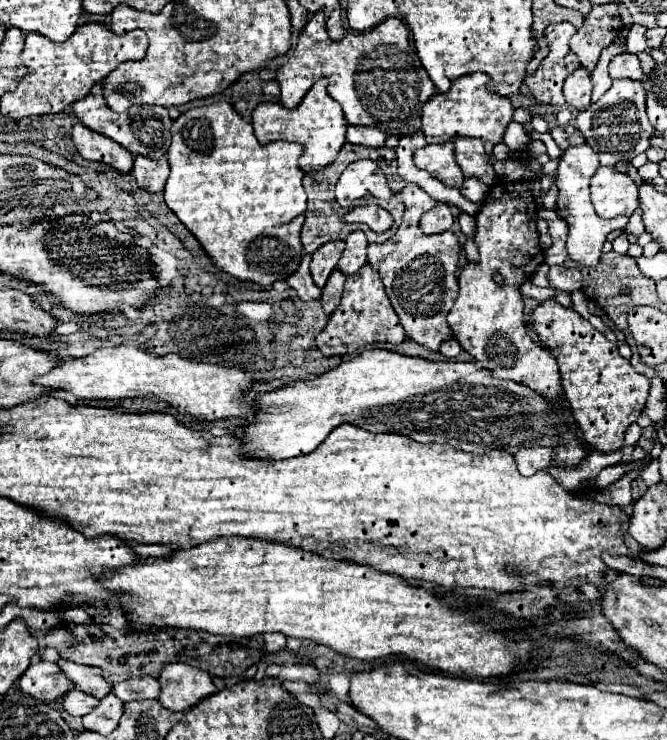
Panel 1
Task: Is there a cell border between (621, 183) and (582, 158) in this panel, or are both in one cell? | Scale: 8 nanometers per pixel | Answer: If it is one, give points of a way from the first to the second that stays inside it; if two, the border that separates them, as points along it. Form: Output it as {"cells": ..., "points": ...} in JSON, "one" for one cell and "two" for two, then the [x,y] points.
{"cells":"two","points":[[600,166],[590,181],[590,197],[595,212],[601,218],[606,219],[613,219],[617,216],[622,215],[629,217]]}

